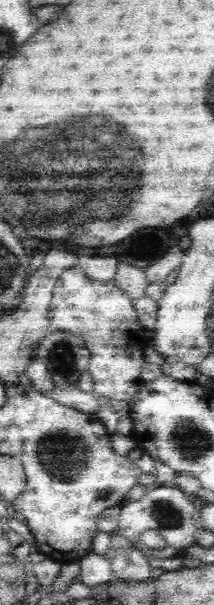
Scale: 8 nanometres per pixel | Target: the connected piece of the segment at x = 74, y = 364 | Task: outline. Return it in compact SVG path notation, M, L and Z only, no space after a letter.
M51 330L38 343L37 359L41 360L59 389L78 385L79 375L88 369L90 353L83 338L73 332Z

